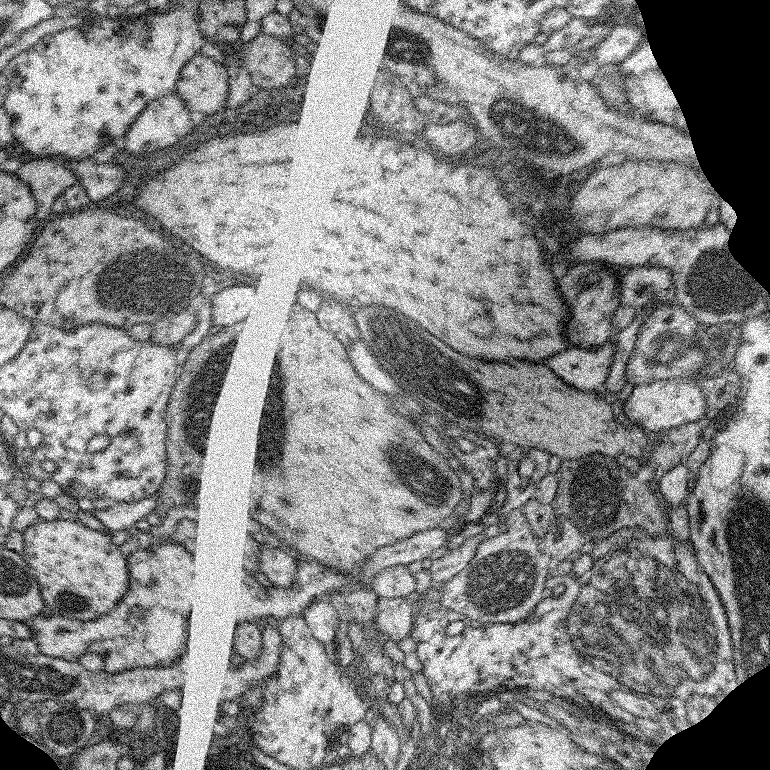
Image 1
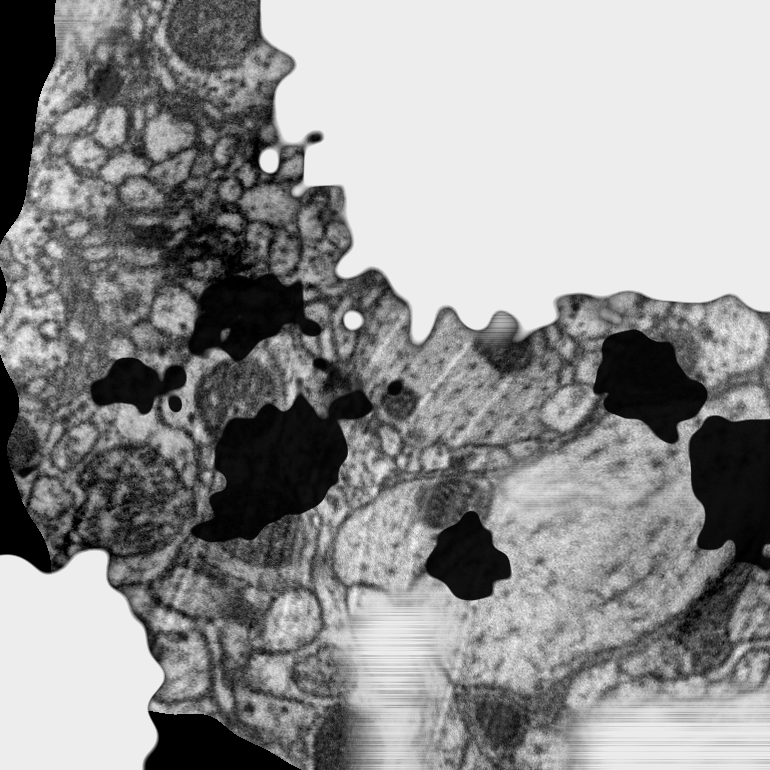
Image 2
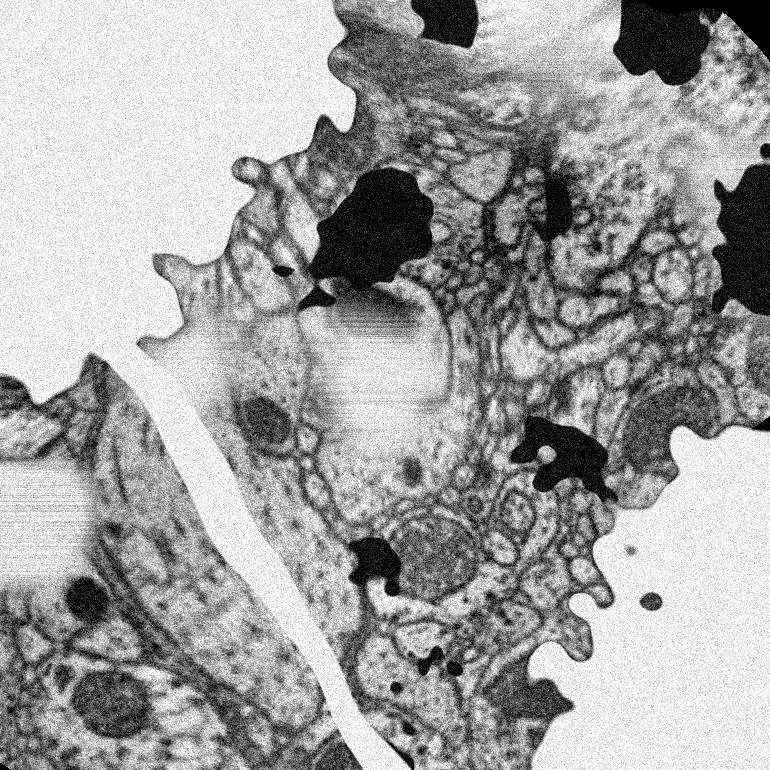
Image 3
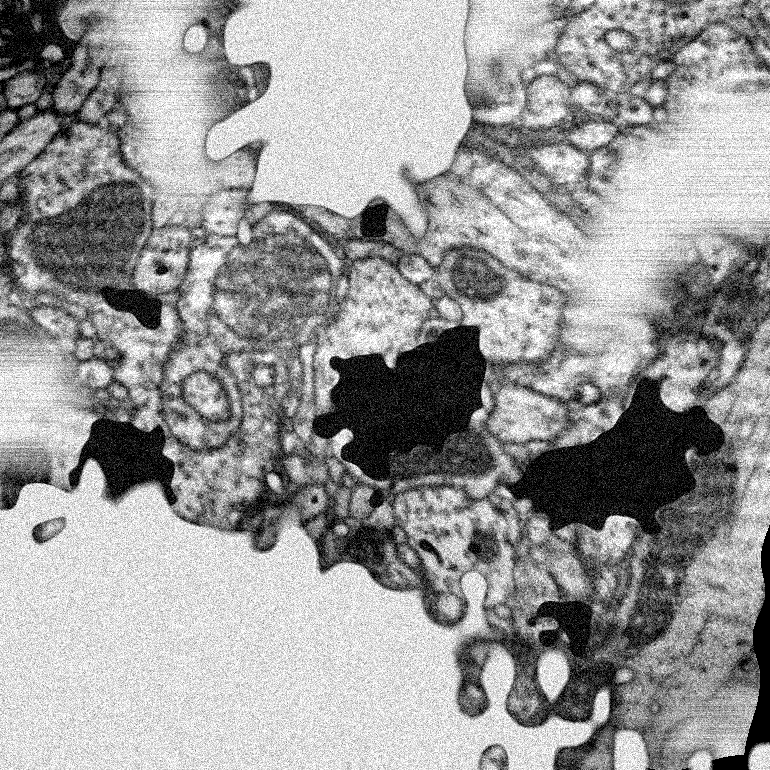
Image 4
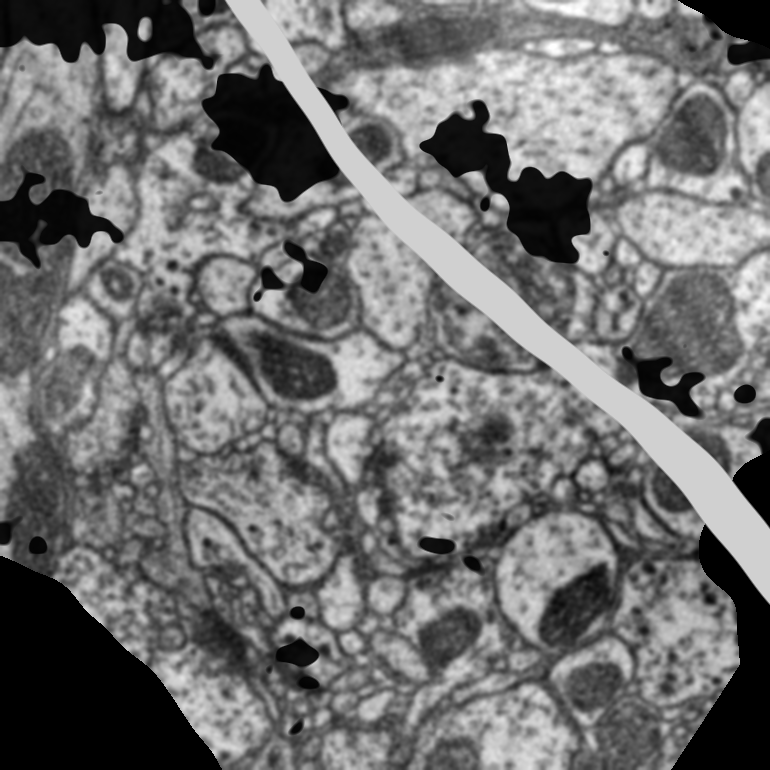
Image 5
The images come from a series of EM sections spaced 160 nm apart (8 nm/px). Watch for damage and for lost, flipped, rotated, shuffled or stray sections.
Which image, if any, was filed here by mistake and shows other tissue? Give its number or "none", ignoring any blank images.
none

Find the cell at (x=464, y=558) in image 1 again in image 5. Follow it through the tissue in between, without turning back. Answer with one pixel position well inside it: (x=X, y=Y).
(x=210, y=401)

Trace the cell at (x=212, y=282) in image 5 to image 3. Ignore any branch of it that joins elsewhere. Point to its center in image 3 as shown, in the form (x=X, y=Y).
(x=259, y=277)

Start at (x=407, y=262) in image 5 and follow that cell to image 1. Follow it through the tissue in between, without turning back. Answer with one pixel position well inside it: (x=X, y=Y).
(x=305, y=439)

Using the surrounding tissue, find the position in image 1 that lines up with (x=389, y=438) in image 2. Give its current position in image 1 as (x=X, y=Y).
(x=443, y=454)

